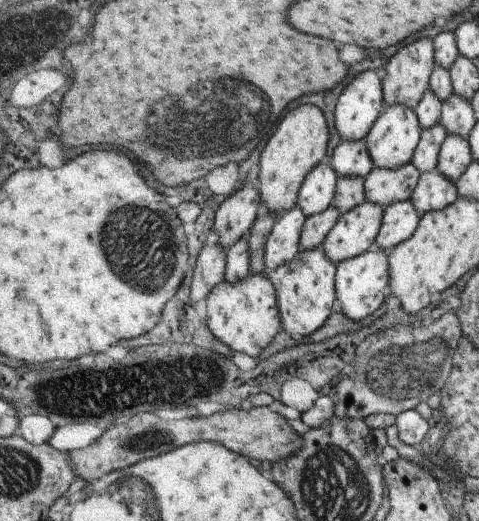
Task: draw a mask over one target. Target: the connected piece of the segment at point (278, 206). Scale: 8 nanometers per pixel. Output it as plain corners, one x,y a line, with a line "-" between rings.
318,105
294,107
282,121
276,135
270,139
260,158
260,193
270,213
285,214
300,203
304,181
322,162
328,160
328,143
332,137
327,113

